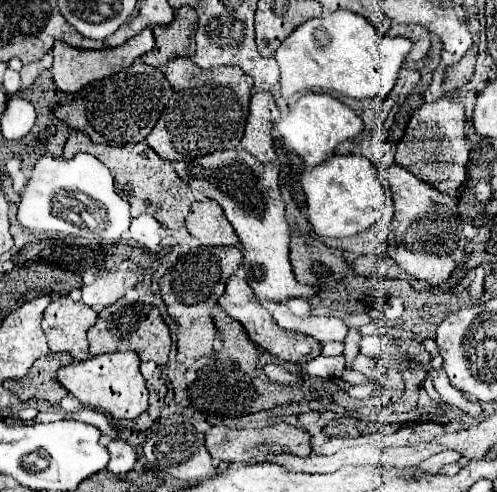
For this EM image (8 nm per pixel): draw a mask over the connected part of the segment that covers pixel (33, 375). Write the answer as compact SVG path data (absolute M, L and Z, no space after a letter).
M46 354L38 358L30 372L18 380L6 380L6 388L14 392L20 400L44 398L50 404L58 404L60 398L68 394L68 390L56 380L56 370L68 366L74 358L70 354Z

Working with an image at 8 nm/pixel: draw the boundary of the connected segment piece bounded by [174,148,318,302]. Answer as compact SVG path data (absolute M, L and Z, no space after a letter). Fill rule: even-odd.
M218 150L212 154L198 156L196 160L180 160L174 164L176 174L186 180L192 190L202 192L206 198L216 200L230 224L234 226L242 246L244 260L242 268L254 294L268 302L286 302L292 296L310 298L318 288L298 284L288 258L290 228L284 218L284 202L278 192L278 166L262 164L246 150Z

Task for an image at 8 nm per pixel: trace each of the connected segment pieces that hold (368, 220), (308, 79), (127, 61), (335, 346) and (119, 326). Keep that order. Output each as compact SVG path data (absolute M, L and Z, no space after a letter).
M332 156L332 160L328 160L326 164L320 164L318 168L310 168L310 172L304 172L302 174L302 190L304 190L304 194L306 194L306 208L308 208L308 222L312 224L312 228L314 228L314 232L318 234L318 236L324 236L324 238L348 238L348 236L360 236L362 232L368 232L370 236L374 236L374 240L378 240L380 244L376 246L376 254L362 254L362 256L370 256L376 255L378 258L386 257L386 228L388 228L389 234L389 226L390 222L392 222L394 217L394 207L391 192L382 188L382 184L380 184L380 180L378 180L378 173L380 172L376 166L373 165L368 158L362 158L362 156Z
M336 10L326 14L326 18L312 18L298 26L276 50L274 58L280 66L280 84L282 96L290 98L302 90L334 90L350 98L386 98L398 80L398 72L404 64L406 54L410 52L412 42L402 36L384 36L380 34L364 16L350 10Z
M146 28L142 30L138 36L130 38L128 42L124 42L118 48L108 48L108 50L78 50L74 46L68 46L64 42L56 42L52 48L52 56L54 56L54 64L52 64L52 76L54 76L54 84L68 94L78 92L80 88L84 88L86 84L94 82L94 80L102 80L106 76L112 76L124 68L128 68L136 58L140 58L142 54L146 54L150 48L154 48L154 36L152 30Z
M322 342L320 354L322 356L340 356L342 350L344 350L344 344L342 342Z
M118 300L112 304L112 308L104 308L96 320L96 324L88 330L88 342L90 342L90 354L106 354L106 352L126 352L132 350L140 356L142 362L156 362L158 366L164 366L168 362L170 352L170 332L166 322L162 320L158 308L150 304L126 304L126 300Z

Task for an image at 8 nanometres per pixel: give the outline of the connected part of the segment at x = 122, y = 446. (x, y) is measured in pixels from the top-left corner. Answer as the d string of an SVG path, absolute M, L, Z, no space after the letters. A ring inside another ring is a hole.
M124 440L110 442L108 450L110 450L108 470L110 470L112 474L126 474L126 472L130 472L130 470L136 466L136 462L138 462L136 450L134 450L128 442L124 442Z

